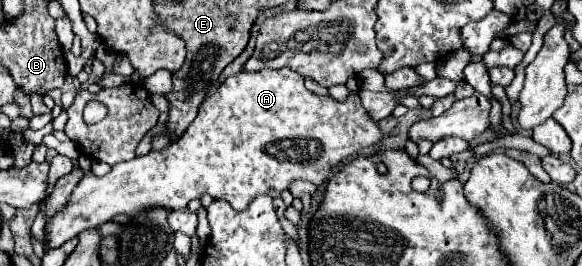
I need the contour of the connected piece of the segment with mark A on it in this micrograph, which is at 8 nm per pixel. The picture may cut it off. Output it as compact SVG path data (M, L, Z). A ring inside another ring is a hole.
M266 68L266 70L258 70L258 72L238 72L238 74L230 76L214 94L206 96L204 104L200 106L200 112L198 112L196 120L188 126L188 130L182 134L182 138L180 138L178 142L170 144L166 150L158 150L158 152L152 150L152 152L148 152L146 156L140 156L140 158L134 158L134 160L128 160L128 162L120 162L120 164L112 166L112 170L110 170L106 176L102 176L102 178L98 178L98 176L94 176L94 174L90 172L90 158L86 155L80 155L78 164L84 170L84 177L80 180L80 184L74 188L74 192L70 194L68 204L66 204L58 214L54 214L54 218L50 218L50 222L46 222L46 226L44 226L44 248L46 248L46 250L58 248L58 246L62 246L64 242L68 242L70 238L78 236L80 232L90 230L90 228L96 228L96 226L108 222L112 216L118 216L118 214L130 214L130 216L132 216L132 214L138 214L138 212L148 210L148 208L154 208L154 206L164 206L164 208L176 210L176 208L184 208L190 200L200 198L200 194L210 194L212 198L226 200L234 210L244 210L244 208L246 208L256 196L260 196L260 194L268 194L268 196L272 196L272 198L278 198L280 192L288 188L290 180L296 180L296 178L304 178L304 180L310 180L312 184L320 186L320 184L324 184L324 180L328 178L330 168L338 166L344 158L356 156L356 154L358 154L360 150L364 150L366 146L376 144L380 138L382 138L382 132L378 130L376 122L370 120L370 116L364 112L364 108L362 108L358 96L348 96L344 102L336 102L336 100L332 100L330 96L316 96L316 94L310 94L310 92L306 90L306 86L304 86L304 78L302 78L300 74L296 74L294 70L290 70L290 68L282 68L282 70L268 70L268 68Z

